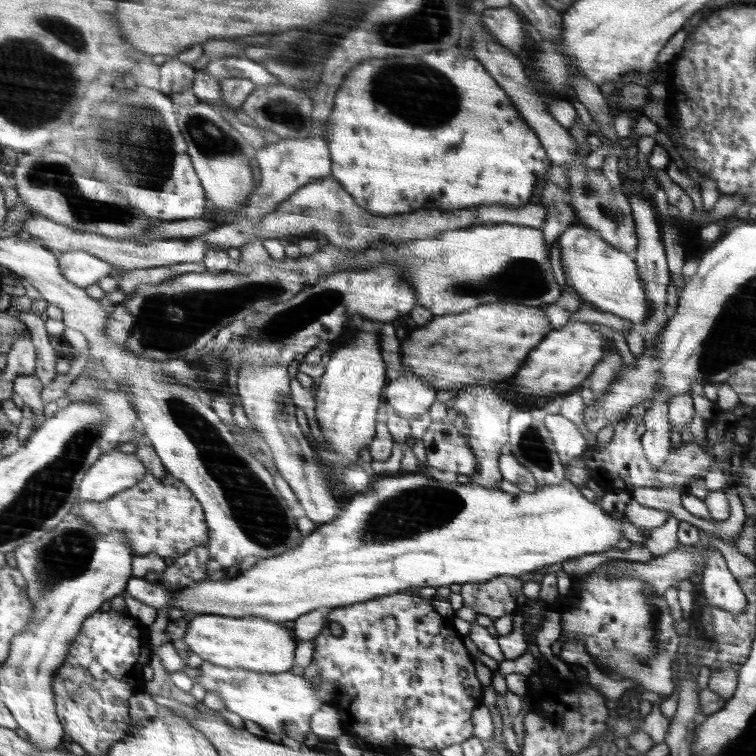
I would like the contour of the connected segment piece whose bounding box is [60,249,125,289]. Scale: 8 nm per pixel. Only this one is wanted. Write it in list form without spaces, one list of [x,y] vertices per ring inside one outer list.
[[[82,249],[63,253],[60,265],[62,265],[64,275],[83,289],[106,276],[118,278],[125,271],[124,268],[110,264],[109,261],[102,260],[101,257],[94,256]]]

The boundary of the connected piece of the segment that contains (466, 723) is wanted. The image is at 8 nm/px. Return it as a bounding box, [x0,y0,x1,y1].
[312,587,483,752]

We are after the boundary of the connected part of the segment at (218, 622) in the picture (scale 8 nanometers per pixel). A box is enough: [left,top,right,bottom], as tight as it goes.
[182,615,297,674]

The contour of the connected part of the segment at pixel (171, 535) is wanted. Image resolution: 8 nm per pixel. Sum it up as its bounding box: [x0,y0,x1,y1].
[78,471,209,559]

